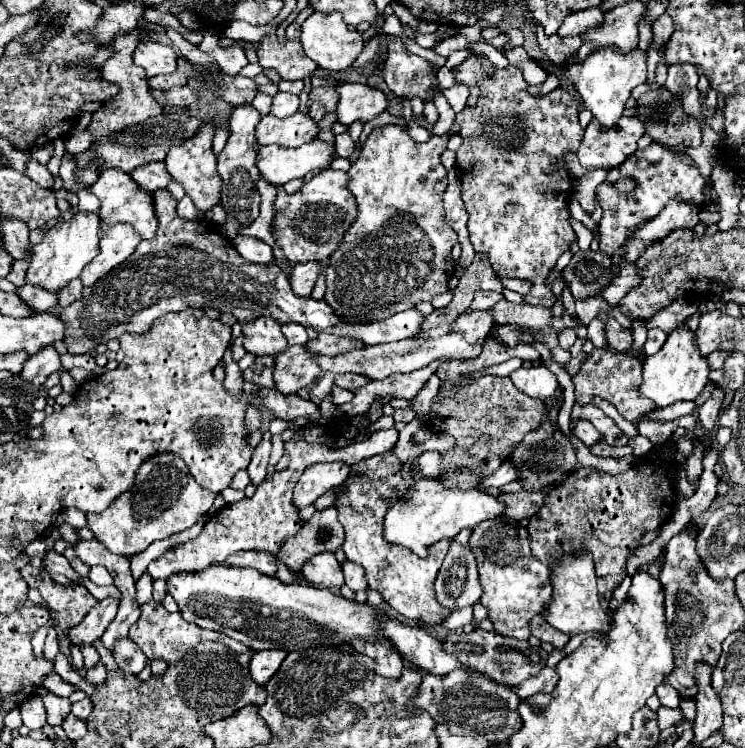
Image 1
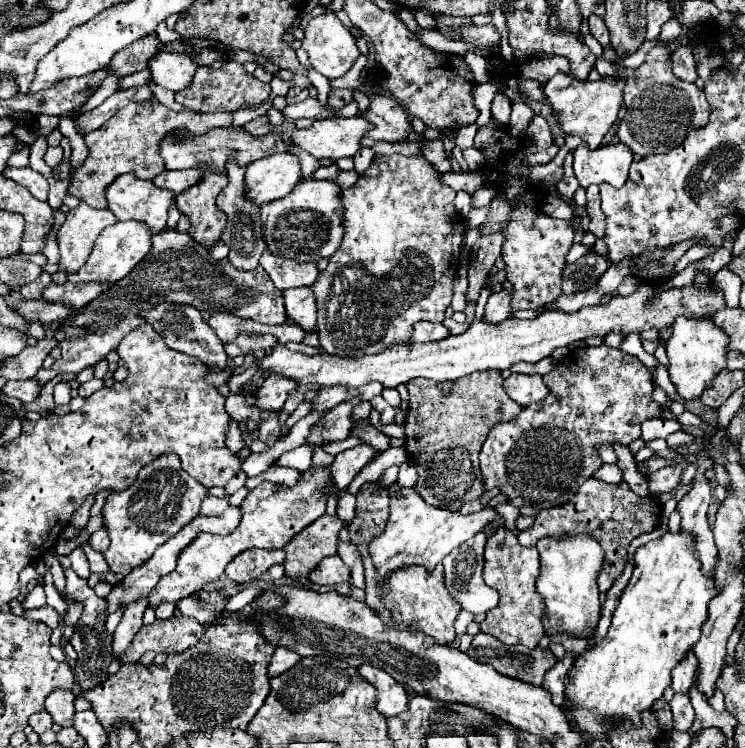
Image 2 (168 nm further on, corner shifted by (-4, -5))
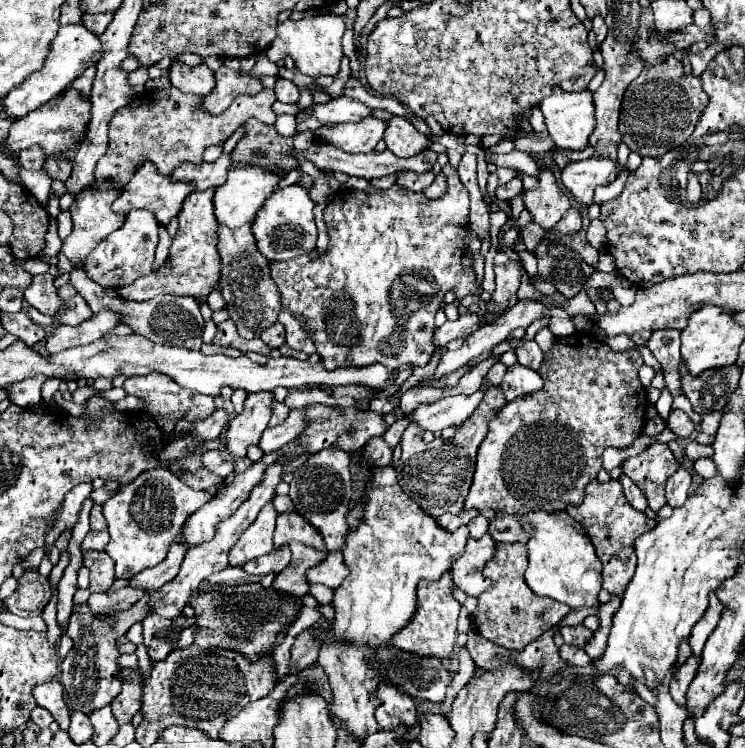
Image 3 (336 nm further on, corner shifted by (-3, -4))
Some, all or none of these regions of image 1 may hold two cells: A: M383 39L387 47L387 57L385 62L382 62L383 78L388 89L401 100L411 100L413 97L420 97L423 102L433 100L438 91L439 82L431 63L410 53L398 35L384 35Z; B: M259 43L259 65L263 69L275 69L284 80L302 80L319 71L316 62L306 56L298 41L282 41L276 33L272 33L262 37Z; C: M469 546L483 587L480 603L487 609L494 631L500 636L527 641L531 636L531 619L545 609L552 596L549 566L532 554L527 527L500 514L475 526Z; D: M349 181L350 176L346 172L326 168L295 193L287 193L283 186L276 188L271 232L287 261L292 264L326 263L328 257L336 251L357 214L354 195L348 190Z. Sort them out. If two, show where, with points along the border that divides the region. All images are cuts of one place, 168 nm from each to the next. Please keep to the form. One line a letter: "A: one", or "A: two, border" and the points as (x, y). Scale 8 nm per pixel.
A: one
B: one
C: one
D: one

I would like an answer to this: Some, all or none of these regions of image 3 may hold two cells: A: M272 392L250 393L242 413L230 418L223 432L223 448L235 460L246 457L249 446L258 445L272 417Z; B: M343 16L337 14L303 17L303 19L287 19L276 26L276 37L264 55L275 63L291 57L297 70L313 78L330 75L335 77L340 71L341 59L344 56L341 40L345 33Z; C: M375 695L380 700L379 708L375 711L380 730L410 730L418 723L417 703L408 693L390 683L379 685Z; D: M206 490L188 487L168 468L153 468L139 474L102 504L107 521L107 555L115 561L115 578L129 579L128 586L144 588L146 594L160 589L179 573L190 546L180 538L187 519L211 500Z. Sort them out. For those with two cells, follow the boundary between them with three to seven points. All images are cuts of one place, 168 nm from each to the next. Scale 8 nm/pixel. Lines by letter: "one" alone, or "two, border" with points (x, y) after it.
A: one
B: one
C: one
D: two, border (179, 534), (171, 542), (167, 554), (162, 561), (141, 570), (129, 579)

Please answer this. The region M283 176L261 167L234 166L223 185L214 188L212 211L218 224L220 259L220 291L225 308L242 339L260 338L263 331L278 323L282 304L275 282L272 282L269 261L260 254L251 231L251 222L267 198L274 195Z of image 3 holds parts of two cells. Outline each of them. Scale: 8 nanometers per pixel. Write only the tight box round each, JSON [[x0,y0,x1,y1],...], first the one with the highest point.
[[212,165,282,230],[218,223,282,339]]

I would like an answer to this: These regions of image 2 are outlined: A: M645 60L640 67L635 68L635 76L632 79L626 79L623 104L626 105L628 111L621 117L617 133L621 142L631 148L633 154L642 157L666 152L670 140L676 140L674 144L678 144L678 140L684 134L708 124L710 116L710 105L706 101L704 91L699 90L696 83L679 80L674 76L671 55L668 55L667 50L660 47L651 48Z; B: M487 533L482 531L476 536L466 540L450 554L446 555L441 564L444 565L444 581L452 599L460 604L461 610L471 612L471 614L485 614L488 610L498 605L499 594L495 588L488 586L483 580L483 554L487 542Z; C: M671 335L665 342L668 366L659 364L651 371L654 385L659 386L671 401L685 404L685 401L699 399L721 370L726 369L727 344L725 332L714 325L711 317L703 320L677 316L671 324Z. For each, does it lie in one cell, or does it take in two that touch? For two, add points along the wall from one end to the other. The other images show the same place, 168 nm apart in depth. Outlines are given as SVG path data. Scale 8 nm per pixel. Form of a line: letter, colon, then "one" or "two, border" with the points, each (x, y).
A: one
B: one
C: two, border (667, 368), (668, 378), (675, 389), (676, 395), (684, 401)

